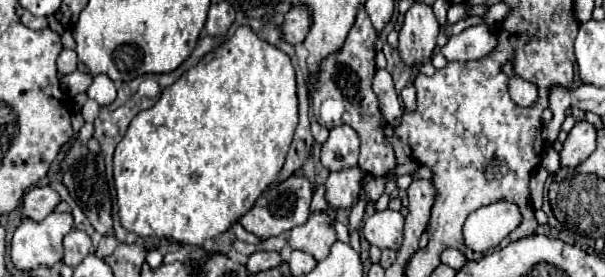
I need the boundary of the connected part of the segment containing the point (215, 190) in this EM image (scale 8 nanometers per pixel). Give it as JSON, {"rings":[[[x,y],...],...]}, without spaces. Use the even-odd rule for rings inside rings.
{"rings":[[[249,26],[237,28],[233,38],[229,38],[223,46],[209,52],[197,66],[187,70],[173,86],[165,88],[161,98],[155,106],[139,112],[129,128],[123,140],[115,148],[113,156],[113,174],[115,174],[115,190],[117,190],[117,206],[119,206],[119,220],[121,226],[137,236],[153,236],[153,238],[167,238],[175,240],[179,244],[189,246],[203,246],[207,240],[217,238],[219,234],[227,232],[259,198],[259,194],[279,176],[287,150],[293,140],[293,132],[297,126],[297,94],[295,94],[295,70],[291,66],[291,60],[285,52],[277,50],[275,46],[259,40],[255,32]]]}

